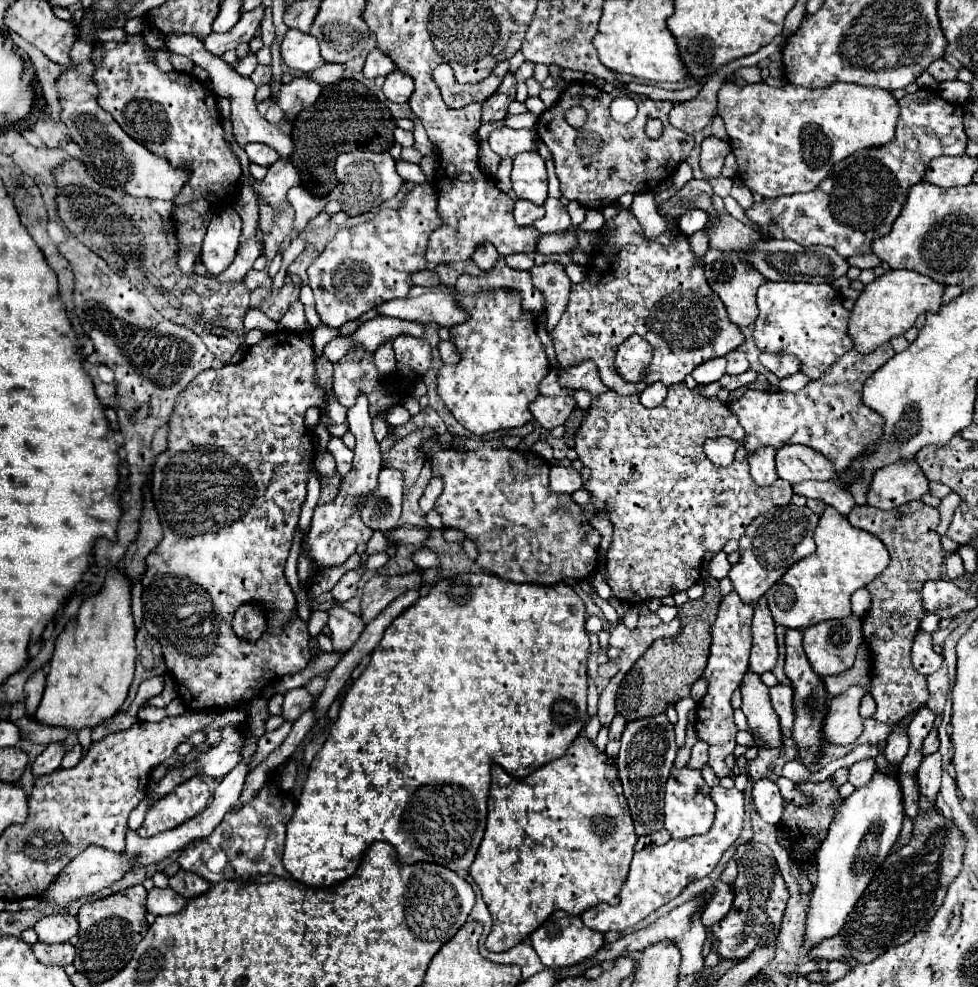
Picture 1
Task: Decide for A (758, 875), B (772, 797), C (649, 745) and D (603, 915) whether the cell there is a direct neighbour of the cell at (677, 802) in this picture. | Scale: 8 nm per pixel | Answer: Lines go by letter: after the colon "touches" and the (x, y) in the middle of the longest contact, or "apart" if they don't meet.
A: apart
B: apart
C: touches (664, 797)
D: touches (711, 824)

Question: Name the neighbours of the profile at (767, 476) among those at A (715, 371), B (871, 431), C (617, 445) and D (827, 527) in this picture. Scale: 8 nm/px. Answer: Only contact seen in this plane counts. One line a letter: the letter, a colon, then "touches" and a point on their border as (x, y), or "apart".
A: apart
B: touches (763, 445)
C: touches (753, 478)
D: apart

